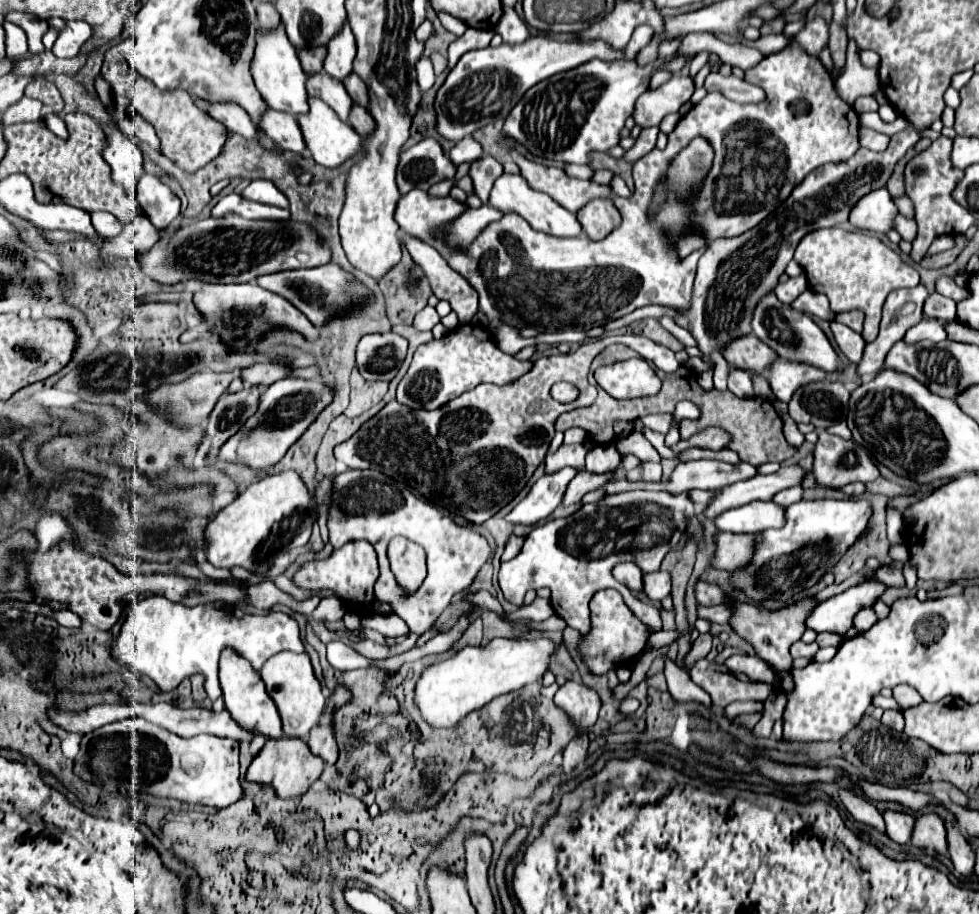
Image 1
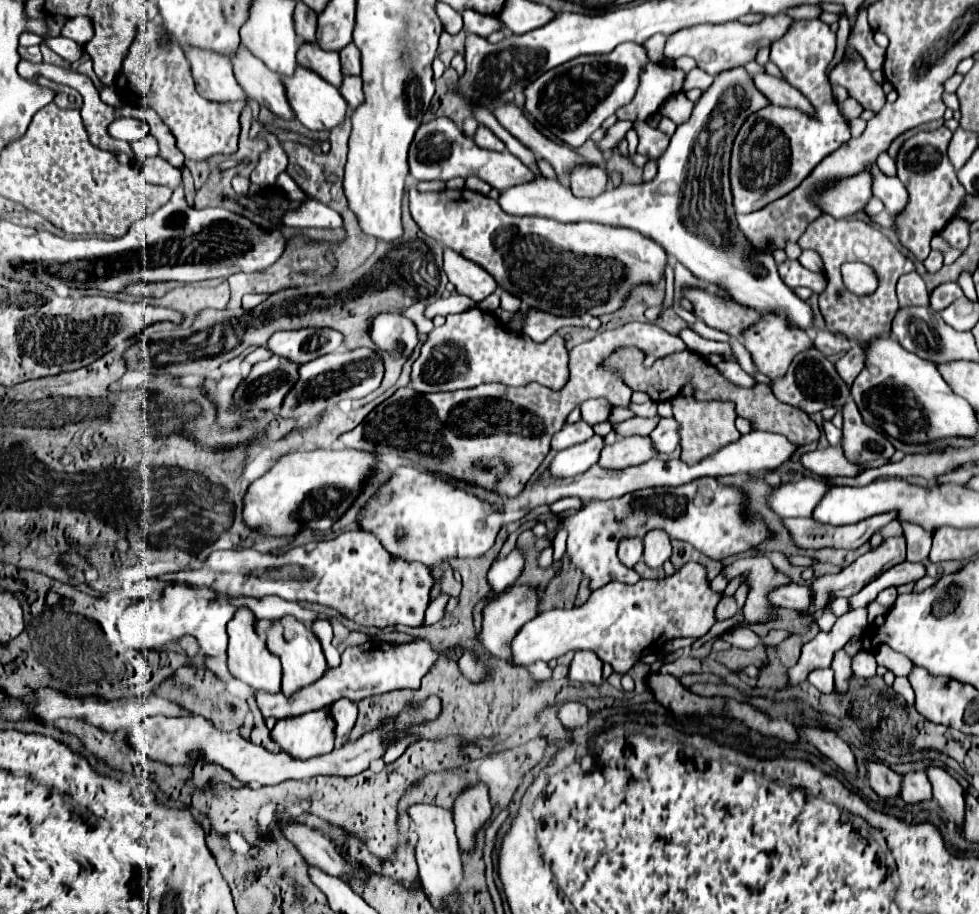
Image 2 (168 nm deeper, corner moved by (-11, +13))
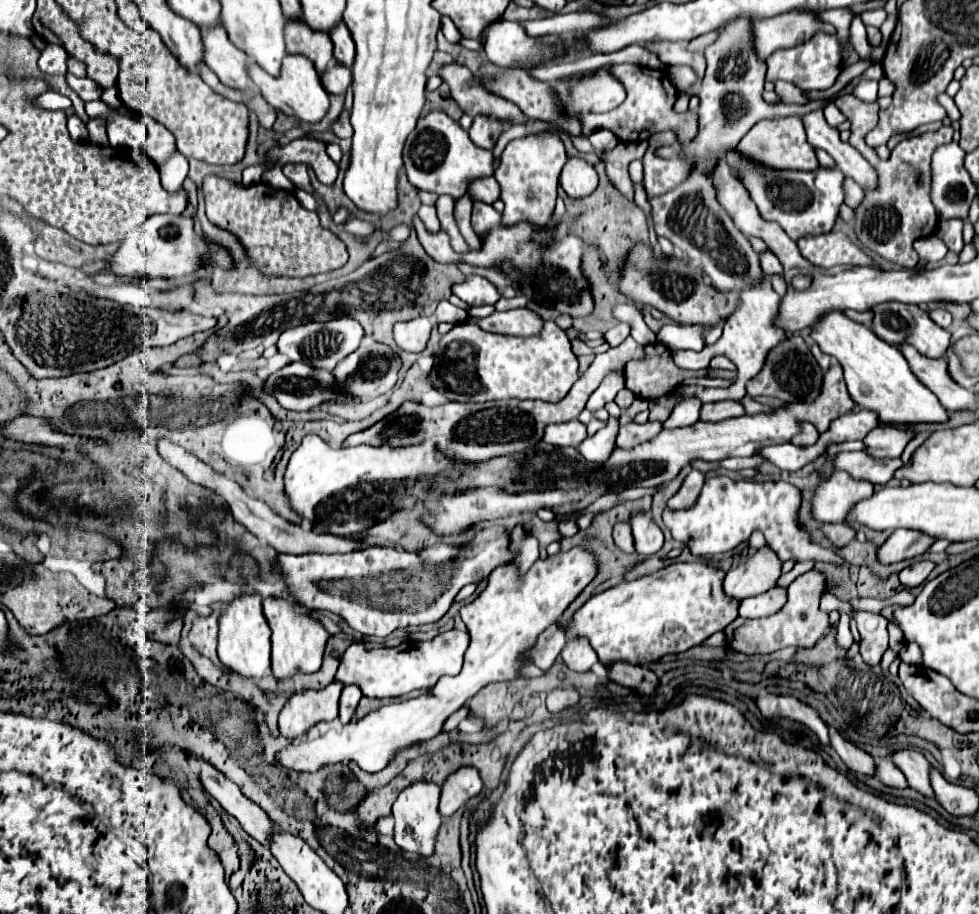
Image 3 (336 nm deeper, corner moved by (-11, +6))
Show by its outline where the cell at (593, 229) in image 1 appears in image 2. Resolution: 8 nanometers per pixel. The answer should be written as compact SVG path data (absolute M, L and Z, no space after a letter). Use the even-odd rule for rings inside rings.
M580 168L580 172L572 172L570 190L578 198L596 198L608 188L608 174L598 168Z

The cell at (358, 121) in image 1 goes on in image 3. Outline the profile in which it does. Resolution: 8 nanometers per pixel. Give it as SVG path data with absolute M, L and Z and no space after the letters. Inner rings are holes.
M330 63L320 73L320 81L328 93L342 95L346 93L346 87L352 83L352 75L350 75L350 69L344 67L342 63Z

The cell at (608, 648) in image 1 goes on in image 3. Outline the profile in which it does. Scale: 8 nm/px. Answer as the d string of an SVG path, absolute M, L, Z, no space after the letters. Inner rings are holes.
M672 563L652 575L638 577L634 581L622 581L592 599L588 599L576 613L572 623L564 623L568 637L584 635L590 639L592 649L596 651L600 663L608 665L614 663L616 659L626 659L632 665L640 665L646 659L648 661L658 661L660 657L668 653L682 653L702 641L706 641L710 635L716 631L722 631L728 627L738 617L738 607L740 601L732 599L724 593L722 581L726 577L726 571L716 569L712 565L704 563Z

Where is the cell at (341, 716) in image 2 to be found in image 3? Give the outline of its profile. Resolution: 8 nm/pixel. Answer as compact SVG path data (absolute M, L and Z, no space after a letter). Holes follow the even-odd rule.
M346 685L342 689L342 695L340 695L340 721L342 723L348 723L354 717L360 697L362 697L362 691L356 685Z

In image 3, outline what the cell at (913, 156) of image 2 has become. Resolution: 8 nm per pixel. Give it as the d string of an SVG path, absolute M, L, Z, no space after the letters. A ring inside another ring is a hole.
M842 95L836 101L836 107L842 111L842 115L852 123L850 127L850 139L848 143L862 153L862 157L874 167L878 175L878 187L876 189L864 189L862 203L854 209L854 221L852 229L856 233L856 239L862 247L878 253L890 263L902 265L902 267L914 267L920 257L914 251L912 243L918 237L928 237L936 231L938 215L932 207L928 187L930 187L930 159L936 147L952 141L952 127L940 127L934 133L922 133L918 136L910 136L902 140L892 151L891 156L882 161L872 147L866 145L864 137L866 133L876 125L878 119L878 103L864 103L858 101L852 95Z

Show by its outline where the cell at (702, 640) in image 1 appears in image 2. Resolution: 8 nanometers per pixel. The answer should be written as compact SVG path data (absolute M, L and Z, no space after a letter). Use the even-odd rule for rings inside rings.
M732 596L730 598L722 598L718 602L718 606L716 606L716 622L724 622L724 620L732 618L736 612L738 612L738 608L736 608L734 598Z

